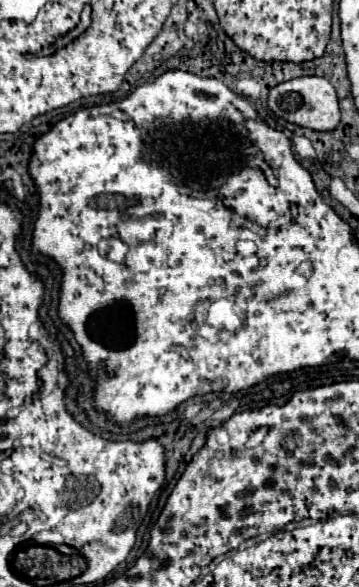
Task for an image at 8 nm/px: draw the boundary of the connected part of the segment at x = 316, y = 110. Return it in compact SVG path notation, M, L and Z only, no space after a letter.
M298 77L270 89L268 107L282 119L314 131L334 131L340 123L340 107L336 89L324 77Z

